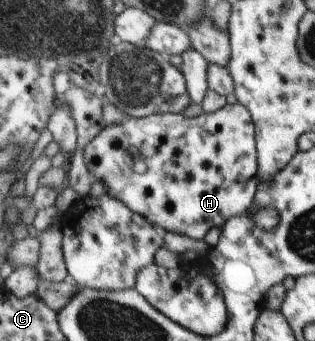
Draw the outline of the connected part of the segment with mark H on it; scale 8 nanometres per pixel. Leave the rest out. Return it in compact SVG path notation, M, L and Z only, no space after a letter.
M238 102L191 118L169 113L141 118L124 116L120 123L104 126L85 147L85 162L91 175L105 187L107 195L123 199L132 212L139 211L139 215L165 233L178 233L199 241L205 229L220 228L229 218L239 215L247 215L261 231L271 231L279 223L275 209L257 203L254 123L247 108Z

